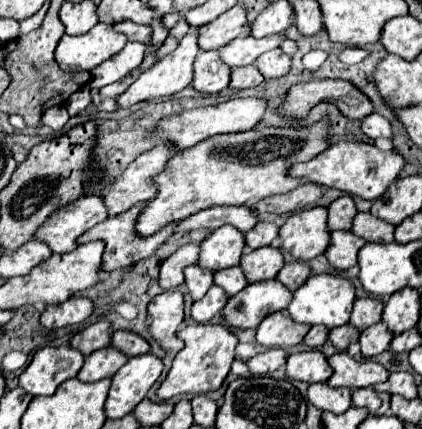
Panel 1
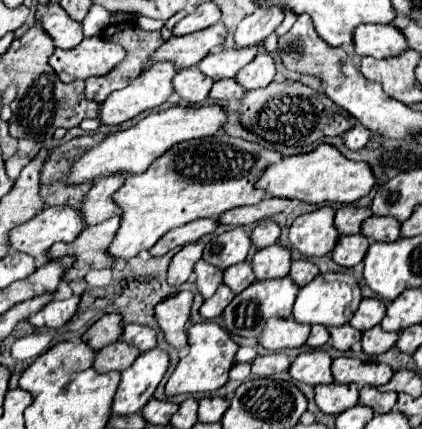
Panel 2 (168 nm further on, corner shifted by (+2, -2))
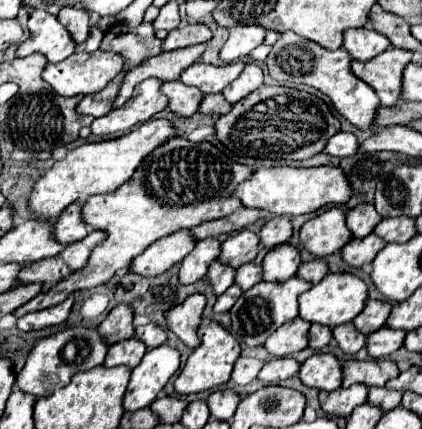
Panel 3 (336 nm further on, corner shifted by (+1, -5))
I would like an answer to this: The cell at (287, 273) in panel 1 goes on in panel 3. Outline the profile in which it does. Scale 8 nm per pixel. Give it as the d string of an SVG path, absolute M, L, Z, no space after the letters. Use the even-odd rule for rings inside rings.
M313 259L313 261L307 261L307 263L301 263L299 265L299 271L297 275L309 283L319 283L325 275L327 275L327 265L321 261L321 259Z

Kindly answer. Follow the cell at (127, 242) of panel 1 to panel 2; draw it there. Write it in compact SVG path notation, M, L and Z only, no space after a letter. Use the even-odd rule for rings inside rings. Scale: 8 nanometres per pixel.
M114 216L102 224L88 226L82 230L82 234L70 242L70 244L56 244L48 250L46 260L60 260L64 256L70 256L74 260L72 268L66 270L66 280L82 280L90 270L100 268L112 268L114 260L108 256L108 246L118 230L120 218Z

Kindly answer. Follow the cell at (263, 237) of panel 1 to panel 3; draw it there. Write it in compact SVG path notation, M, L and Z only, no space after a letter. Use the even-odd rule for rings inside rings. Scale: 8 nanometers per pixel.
M273 217L259 231L259 239L261 239L261 245L265 249L273 249L281 243L287 243L289 237L291 237L289 217Z

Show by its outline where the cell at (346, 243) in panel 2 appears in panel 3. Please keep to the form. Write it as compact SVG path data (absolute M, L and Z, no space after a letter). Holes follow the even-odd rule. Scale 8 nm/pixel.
M369 233L367 237L361 239L351 239L343 249L341 257L349 267L363 267L365 263L371 263L375 255L385 247L385 241L379 239L377 235Z

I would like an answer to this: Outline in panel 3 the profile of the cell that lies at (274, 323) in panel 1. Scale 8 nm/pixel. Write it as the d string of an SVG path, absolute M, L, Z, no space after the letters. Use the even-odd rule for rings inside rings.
M295 317L293 321L283 323L267 341L265 349L271 351L301 351L307 347L307 335L309 335L309 321L303 321L301 317Z

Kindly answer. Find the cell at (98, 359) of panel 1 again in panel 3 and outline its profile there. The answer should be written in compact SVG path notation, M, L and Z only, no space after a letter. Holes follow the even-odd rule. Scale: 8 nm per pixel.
M131 337L127 341L119 341L119 343L111 345L109 351L107 351L107 357L105 357L103 365L105 367L125 365L129 369L135 369L135 365L139 365L139 361L145 355L145 351L147 351L147 347L139 339Z

